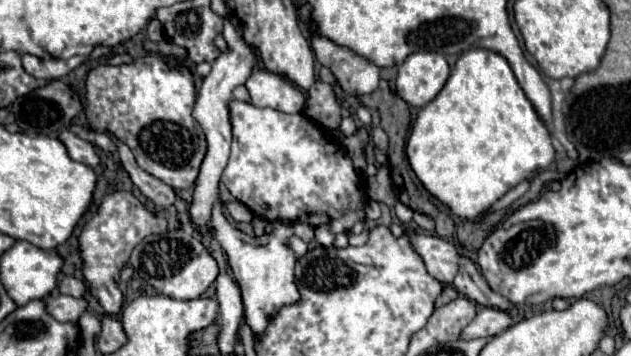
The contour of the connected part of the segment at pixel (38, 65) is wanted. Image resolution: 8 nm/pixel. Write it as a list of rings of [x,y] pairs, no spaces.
[[[25,54],[23,56],[23,68],[25,68],[27,74],[35,76],[37,80],[59,80],[67,72],[71,72],[73,68],[77,68],[83,60],[85,60],[83,56],[73,56],[69,60],[57,60],[57,58],[39,60],[37,56]]]

